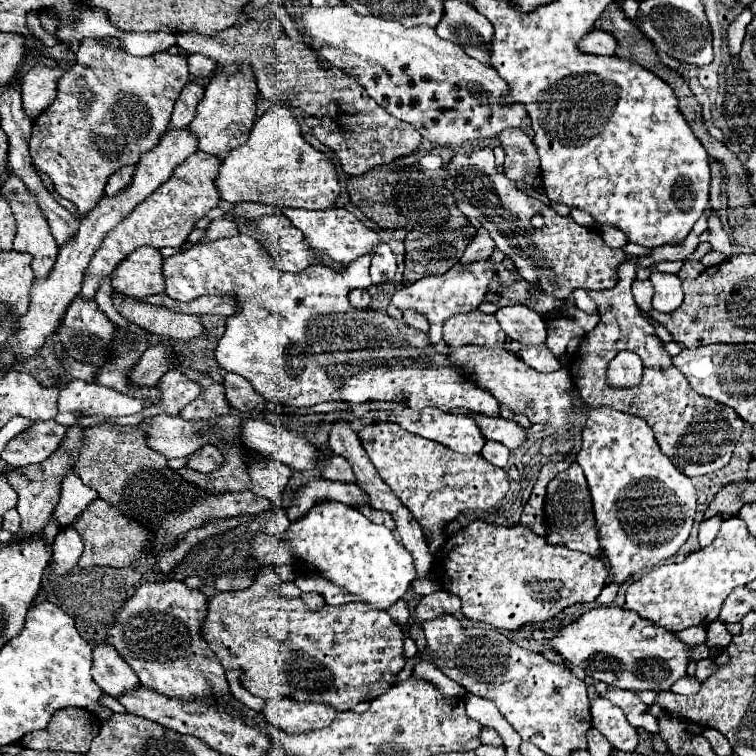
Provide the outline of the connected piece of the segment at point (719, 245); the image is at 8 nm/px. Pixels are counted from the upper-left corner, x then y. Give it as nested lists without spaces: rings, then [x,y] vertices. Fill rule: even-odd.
[[[714,213],[708,219],[708,243],[712,245],[712,251],[716,251],[716,253],[722,253],[726,257],[734,255],[734,245],[730,241],[730,237],[726,235],[720,219]]]

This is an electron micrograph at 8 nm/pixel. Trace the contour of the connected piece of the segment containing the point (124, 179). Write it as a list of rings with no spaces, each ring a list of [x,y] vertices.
[[[128,165],[128,167],[122,167],[120,171],[116,171],[114,175],[110,175],[108,177],[108,183],[106,183],[106,193],[108,195],[120,193],[130,183],[132,173],[134,173],[134,165]]]

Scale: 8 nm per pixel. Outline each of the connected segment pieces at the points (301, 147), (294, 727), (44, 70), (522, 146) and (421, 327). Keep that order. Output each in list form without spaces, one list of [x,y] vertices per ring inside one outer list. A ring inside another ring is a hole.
[[[274,105],[256,119],[244,147],[232,151],[220,165],[214,179],[220,199],[230,203],[254,201],[276,207],[328,209],[334,205],[340,185],[330,159],[310,147],[300,133],[300,125],[288,105]]]
[[[270,699],[264,705],[264,717],[270,725],[286,733],[302,733],[308,729],[322,729],[332,723],[336,709],[324,703],[298,703],[292,699]]]
[[[32,67],[22,79],[22,109],[28,119],[36,119],[46,111],[56,97],[56,81],[62,77],[64,67]]]
[[[504,129],[498,135],[500,147],[506,153],[504,175],[512,181],[522,183],[526,171],[538,171],[540,161],[532,139],[522,129]]]
[[[406,311],[404,313],[404,321],[412,327],[412,329],[418,329],[418,331],[428,331],[428,321],[424,321],[418,313],[414,311]]]

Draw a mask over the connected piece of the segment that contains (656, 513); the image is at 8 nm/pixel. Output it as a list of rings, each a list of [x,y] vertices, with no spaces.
[[[586,409],[588,421],[582,429],[582,449],[578,451],[576,463],[584,469],[588,489],[592,495],[594,519],[598,529],[598,541],[602,555],[608,559],[610,583],[598,595],[598,603],[608,605],[614,601],[622,583],[634,573],[650,573],[660,561],[670,559],[688,539],[696,515],[696,491],[690,479],[680,473],[674,463],[660,451],[648,423],[636,415],[626,415],[614,409]]]

